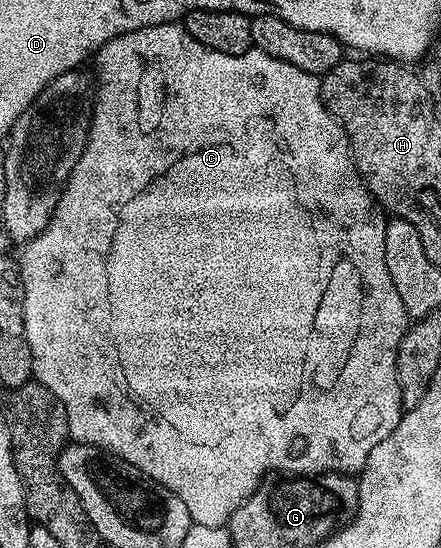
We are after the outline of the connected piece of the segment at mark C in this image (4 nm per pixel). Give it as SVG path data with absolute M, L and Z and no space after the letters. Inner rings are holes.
M166 22L125 32L106 42L97 52L98 58L99 82L97 78L87 146L69 176L67 186L55 209L55 215L51 217L51 223L22 247L23 259L20 257L17 262L19 277L23 283L23 319L31 322L27 343L31 349L33 378L45 388L49 388L49 392L53 392L57 400L61 400L67 413L68 435L86 446L98 446L100 450L114 454L116 458L124 458L132 470L138 470L140 474L152 478L157 484L169 488L169 492L173 492L173 496L177 496L177 500L181 500L181 504L189 508L192 523L197 526L227 526L233 512L241 508L244 497L272 472L282 472L287 476L314 476L328 472L354 475L362 470L369 460L369 452L373 452L373 448L377 448L377 444L381 444L381 440L385 440L385 436L389 436L389 432L397 428L405 410L395 373L397 352L401 340L407 334L409 319L405 304L401 304L397 288L393 288L389 268L385 268L385 228L388 219L363 182L362 174L355 167L355 157L351 155L351 142L343 131L343 125L327 111L320 79L301 68L293 68L293 64L285 64L285 60L277 60L254 48L246 50L244 54L226 54L205 48L205 44L193 40L193 36L189 36L186 28L179 22ZM107 238L119 238L115 242L115 254L112 248L107 246Z

